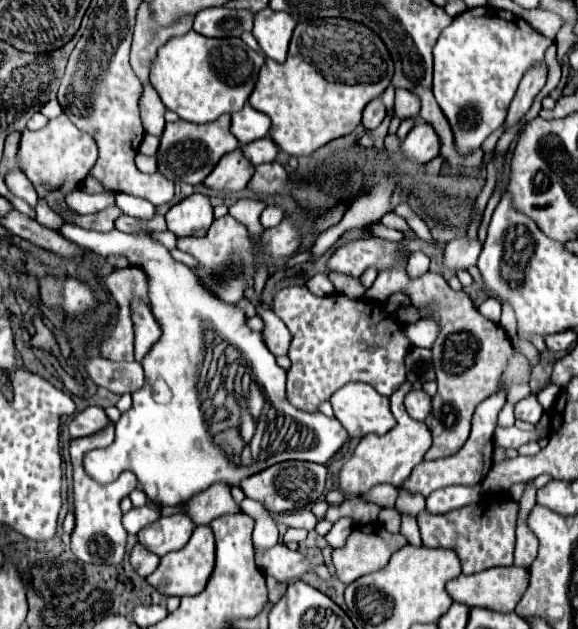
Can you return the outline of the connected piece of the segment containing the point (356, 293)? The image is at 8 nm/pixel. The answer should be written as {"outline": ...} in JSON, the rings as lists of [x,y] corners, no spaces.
{"outline":[[[328,272],[328,280],[332,280],[336,292],[344,292],[346,296],[352,298],[362,298],[364,296],[364,286],[360,284],[360,280],[346,276],[346,274],[338,274],[338,272]]]}

